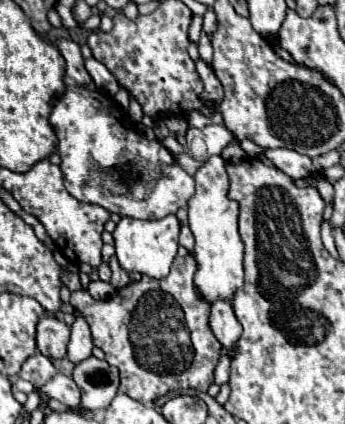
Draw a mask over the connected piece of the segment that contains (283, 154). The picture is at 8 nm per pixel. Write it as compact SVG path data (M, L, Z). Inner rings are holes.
M275 148L275 150L267 150L265 156L281 170L285 170L285 174L289 174L291 178L307 178L313 176L317 170L311 164L309 156L303 156L295 150L289 148Z

